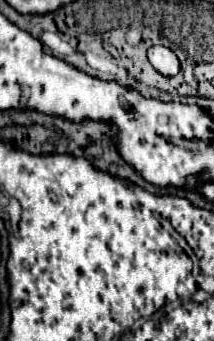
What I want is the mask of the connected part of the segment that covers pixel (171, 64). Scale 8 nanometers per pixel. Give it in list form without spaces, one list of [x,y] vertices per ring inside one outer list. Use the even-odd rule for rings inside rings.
[[[154,45],[148,49],[148,59],[152,67],[162,73],[164,77],[174,77],[180,73],[180,61],[176,53],[164,45]]]

